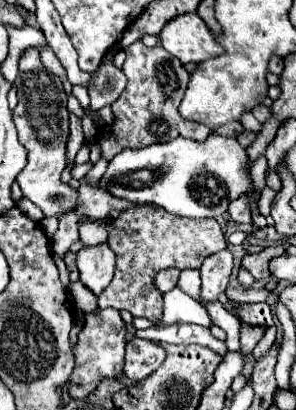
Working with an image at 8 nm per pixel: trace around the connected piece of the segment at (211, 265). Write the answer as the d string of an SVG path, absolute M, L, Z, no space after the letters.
M213 254L205 258L201 266L201 296L199 304L203 302L217 302L219 294L225 292L231 274L231 258L229 254Z

